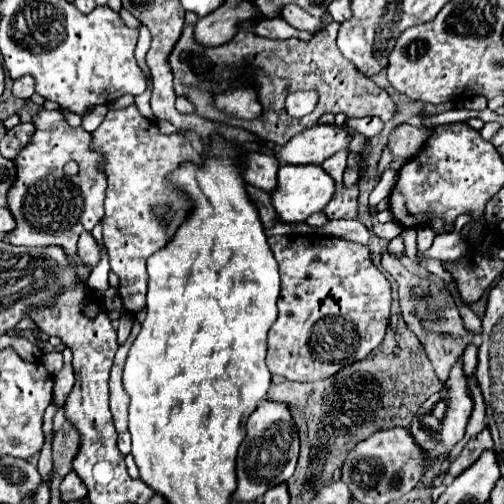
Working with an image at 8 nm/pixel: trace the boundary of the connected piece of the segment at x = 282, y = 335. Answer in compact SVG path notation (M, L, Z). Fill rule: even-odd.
M319 234L267 238L279 264L279 316L269 330L267 368L293 382L325 380L347 364L369 356L383 340L391 288L369 258L365 244Z

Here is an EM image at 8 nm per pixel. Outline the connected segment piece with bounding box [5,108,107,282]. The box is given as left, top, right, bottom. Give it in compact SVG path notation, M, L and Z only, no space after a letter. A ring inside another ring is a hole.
M39 110L33 116L35 134L29 144L17 154L15 168L17 178L7 192L7 208L13 214L17 226L5 236L13 246L59 246L75 262L77 282L85 282L91 268L77 258L77 240L81 232L91 232L103 218L105 200L105 176L101 176L101 154L89 150L91 134L83 128L71 128L61 112ZM75 160L79 164L77 176L67 176L63 166Z

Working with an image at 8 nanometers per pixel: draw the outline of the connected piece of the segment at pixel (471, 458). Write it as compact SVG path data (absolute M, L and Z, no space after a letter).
M483 430L481 434L477 434L475 438L469 440L469 444L463 448L461 456L451 464L449 474L451 474L453 478L457 478L461 472L465 472L469 466L473 466L473 464L477 462L477 458L479 458L485 450L489 450L489 448L493 448L493 440L491 440L489 430Z

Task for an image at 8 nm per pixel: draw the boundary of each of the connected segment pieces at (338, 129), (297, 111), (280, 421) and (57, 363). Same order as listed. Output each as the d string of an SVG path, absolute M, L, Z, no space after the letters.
M317 124L295 134L287 144L275 146L275 158L281 164L321 164L349 144L349 134L343 126Z
M299 90L299 92L291 92L285 100L285 110L289 116L293 118L301 118L309 112L313 112L313 108L317 106L319 96L315 90Z
M263 400L247 422L247 436L237 454L237 482L239 484L233 498L243 500L243 502L253 502L253 500L263 498L263 494L269 488L283 484L293 476L297 456L299 456L299 434L291 418L289 406L283 402Z
M49 352L49 354L45 354L41 358L41 364L47 368L47 372L51 376L55 376L61 370L61 366L63 366L63 356L61 356L61 352Z

